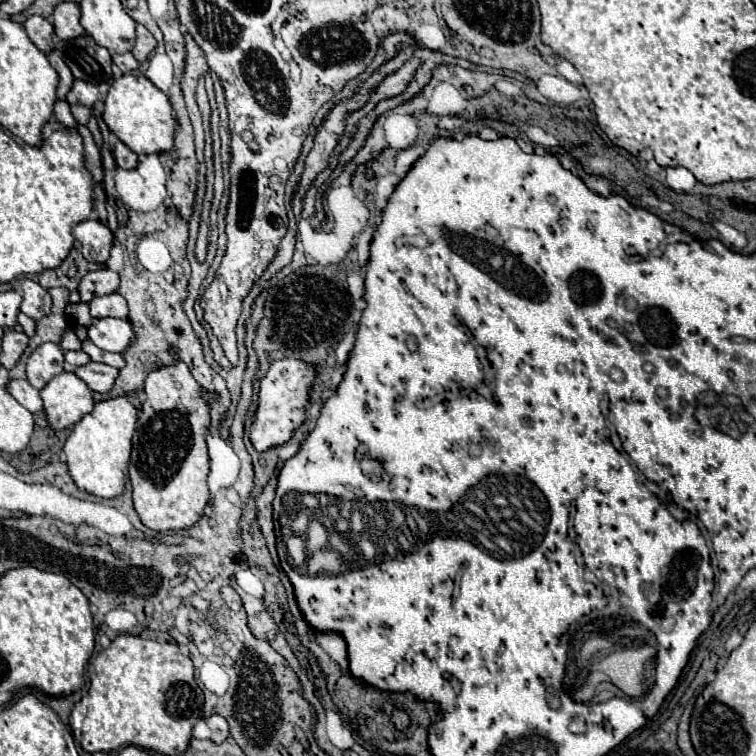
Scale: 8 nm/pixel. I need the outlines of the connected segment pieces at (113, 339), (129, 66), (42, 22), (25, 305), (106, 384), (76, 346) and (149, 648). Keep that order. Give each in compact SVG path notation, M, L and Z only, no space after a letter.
M95 319L89 327L89 339L103 351L123 353L135 337L137 335L127 319Z
M123 53L123 55L113 55L113 63L123 71L123 73L129 73L129 71L135 71L139 69L139 63L135 61L135 57L131 53Z
M33 15L29 17L25 23L25 29L27 29L27 35L29 39L35 43L35 47L39 51L43 51L45 55L49 55L55 47L53 47L53 25L41 17L41 15Z
M23 279L21 281L21 289L23 289L23 303L21 303L21 311L25 315L29 315L31 319L39 321L41 317L49 315L51 311L51 295L49 291L45 291L39 283L31 281L31 279Z
M89 363L89 365L83 365L83 367L77 367L75 369L75 375L79 375L93 391L97 393L107 393L113 389L113 383L119 375L117 369L109 367L109 365L103 365L103 363Z
M67 329L65 331L65 335L63 335L63 341L61 341L61 349L63 351L81 351L81 341L79 341L79 337L71 331L71 329Z
M119 635L89 663L89 691L71 711L69 727L83 751L115 751L127 745L151 749L161 755L181 755L189 741L191 729L203 717L203 691L193 677L191 659L175 643L159 643L139 635Z

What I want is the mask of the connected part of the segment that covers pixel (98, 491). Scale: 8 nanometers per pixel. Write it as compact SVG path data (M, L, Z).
M115 397L109 401L95 403L93 411L75 423L69 433L63 453L69 467L69 475L81 491L95 497L115 499L123 493L127 481L127 465L131 455L131 439L137 423L137 409L127 397Z

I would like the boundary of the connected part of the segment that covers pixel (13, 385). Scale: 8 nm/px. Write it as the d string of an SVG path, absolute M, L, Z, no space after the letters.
M17 379L17 381L9 381L7 385L9 393L25 407L29 409L31 413L39 413L43 409L43 401L41 401L41 395L35 387L29 385L27 379Z

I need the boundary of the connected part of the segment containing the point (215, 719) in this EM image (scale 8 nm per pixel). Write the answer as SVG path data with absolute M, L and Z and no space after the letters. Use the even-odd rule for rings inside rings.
M211 715L205 719L209 729L211 729L211 741L213 743L223 743L229 737L229 725L225 721L225 717L221 715Z

